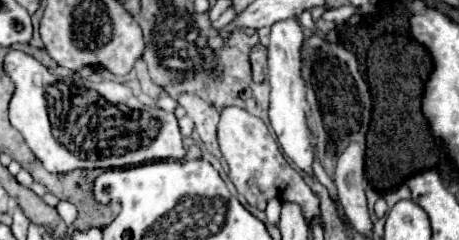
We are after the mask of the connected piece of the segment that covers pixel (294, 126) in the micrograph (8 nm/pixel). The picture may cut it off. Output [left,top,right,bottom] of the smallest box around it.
[267,20,313,176]

